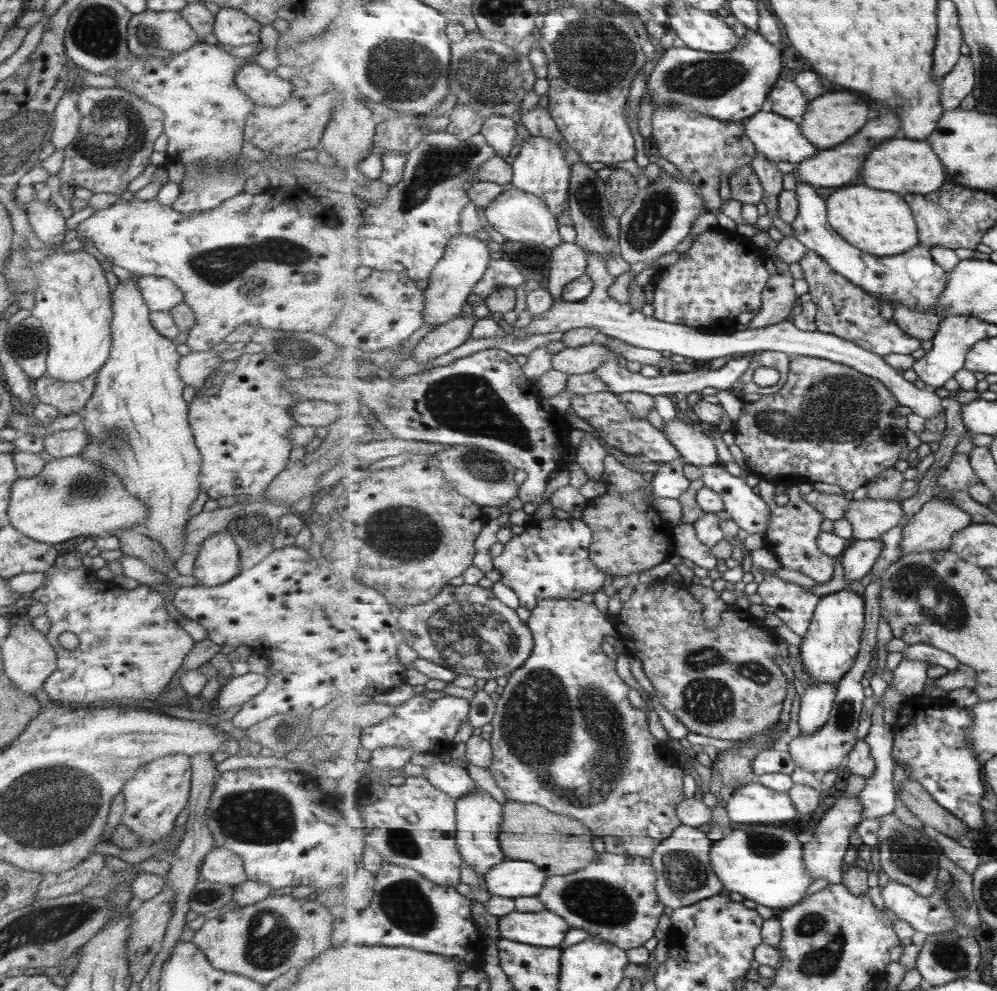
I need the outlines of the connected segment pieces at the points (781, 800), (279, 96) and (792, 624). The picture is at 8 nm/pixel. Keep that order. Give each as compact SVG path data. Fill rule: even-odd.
M760 781L746 783L727 794L727 810L733 826L778 824L799 820L798 809L788 792L778 792Z
M256 61L243 64L237 70L235 82L240 90L260 106L280 106L288 102L293 95L293 84L289 80L282 79L275 71L262 68Z
M760 569L758 593L764 603L771 606L788 627L804 639L808 636L813 620L823 599L796 582L776 577L772 570Z

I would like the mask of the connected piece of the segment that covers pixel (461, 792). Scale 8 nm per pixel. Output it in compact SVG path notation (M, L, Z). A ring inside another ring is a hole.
M450 764L428 766L427 777L432 784L447 792L450 796L457 798L457 800L478 788L466 768L450 766Z

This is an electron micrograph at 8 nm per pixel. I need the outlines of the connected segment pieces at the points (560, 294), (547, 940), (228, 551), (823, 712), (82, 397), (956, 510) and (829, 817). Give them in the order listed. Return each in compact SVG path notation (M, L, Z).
M564 242L553 250L549 292L556 301L564 300L564 290L570 282L588 273L589 257L576 242Z
M550 910L544 912L516 911L499 921L500 937L544 948L563 947L570 924Z
M217 532L199 544L193 576L202 586L218 586L239 573L239 548L231 533Z
M839 684L810 686L801 697L799 725L804 733L815 733L829 722L835 708Z
M97 372L76 382L57 381L44 373L36 379L37 402L44 402L58 408L58 414L83 412L86 403L92 398L97 383Z
M936 497L905 528L903 556L918 551L950 551L957 532L974 522L973 514L966 508Z
M845 793L826 813L816 829L814 840L804 845L805 865L807 871L811 872L813 880L826 878L830 885L844 884L846 873L844 872L844 860L850 850L854 832L858 830L863 820L864 809L861 794Z

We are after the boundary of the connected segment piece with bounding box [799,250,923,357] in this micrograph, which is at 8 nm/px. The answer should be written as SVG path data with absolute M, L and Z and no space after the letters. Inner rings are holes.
M808 250L808 254L799 264L805 272L812 300L819 306L817 323L820 331L837 334L882 357L890 354L911 355L916 350L922 349L922 340L902 330L894 319L888 321L882 316L883 301L880 298L839 274L818 252Z

